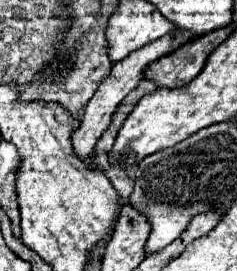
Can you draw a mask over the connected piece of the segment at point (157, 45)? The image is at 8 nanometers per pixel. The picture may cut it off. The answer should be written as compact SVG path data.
M176 30L174 36L164 36L164 38L156 40L156 42L152 42L152 44L146 44L144 48L138 48L136 52L128 54L124 60L120 60L120 62L116 62L116 64L112 66L110 74L100 82L100 88L96 88L92 100L88 102L88 106L86 106L86 110L84 110L84 116L82 116L82 120L80 120L80 126L72 132L72 148L74 148L74 152L76 152L82 160L86 160L86 158L92 154L92 148L94 148L94 144L98 142L98 138L102 136L102 132L108 128L116 106L124 100L124 96L126 96L130 90L134 90L134 88L138 86L144 68L146 68L150 62L154 62L154 60L158 60L158 58L170 54L170 52L176 50L182 42L188 42L188 40L192 40L192 38L194 38L194 36L192 36L190 32L180 32L180 30Z

